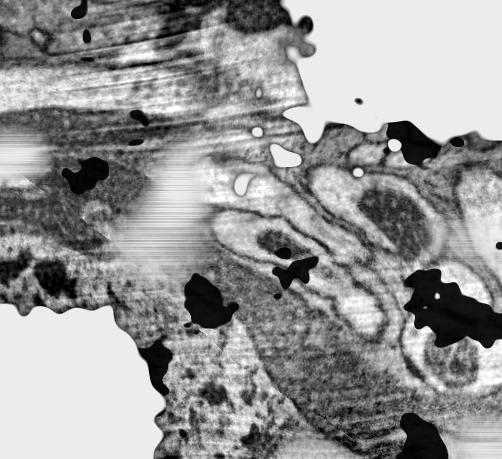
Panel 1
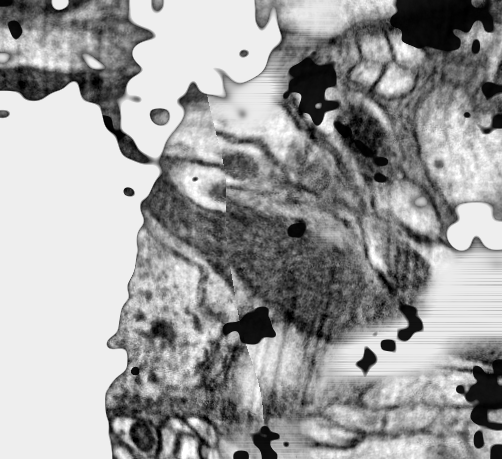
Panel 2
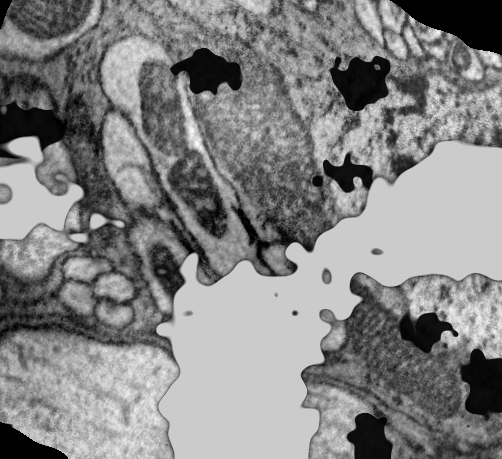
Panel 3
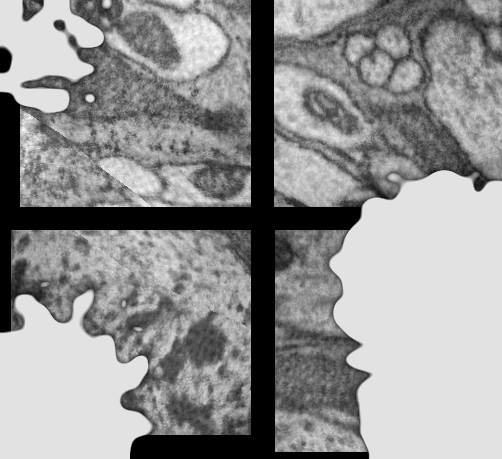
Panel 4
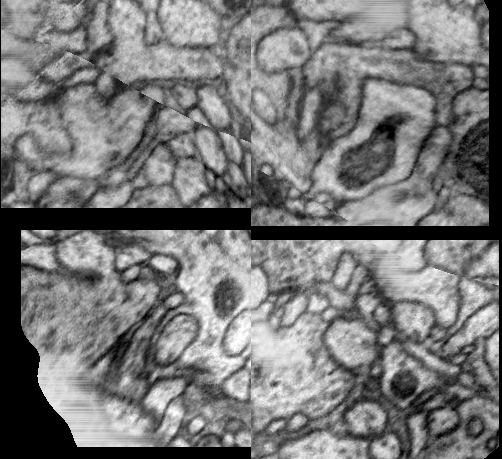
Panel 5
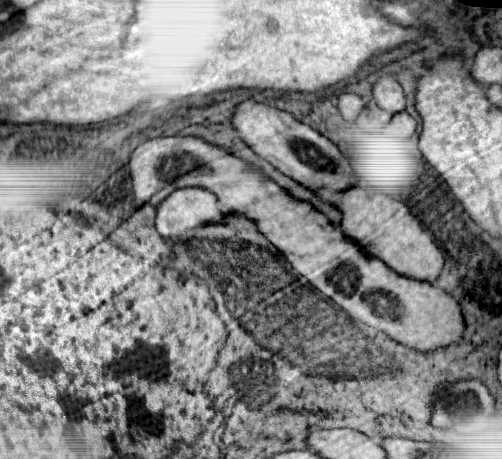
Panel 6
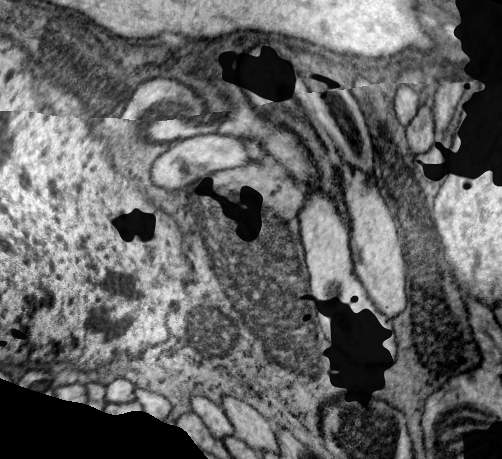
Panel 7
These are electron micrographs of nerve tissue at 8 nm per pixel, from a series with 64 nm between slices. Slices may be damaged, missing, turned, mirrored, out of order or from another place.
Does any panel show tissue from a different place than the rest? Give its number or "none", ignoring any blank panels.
5

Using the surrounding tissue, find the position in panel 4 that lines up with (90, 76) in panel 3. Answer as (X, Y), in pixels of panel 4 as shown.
(238, 25)

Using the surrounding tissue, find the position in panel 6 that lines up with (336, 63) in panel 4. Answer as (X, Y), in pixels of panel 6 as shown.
(334, 124)

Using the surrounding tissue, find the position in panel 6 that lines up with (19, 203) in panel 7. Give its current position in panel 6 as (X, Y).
(33, 312)

